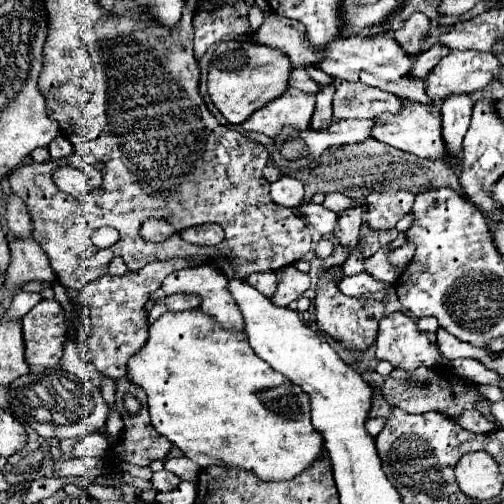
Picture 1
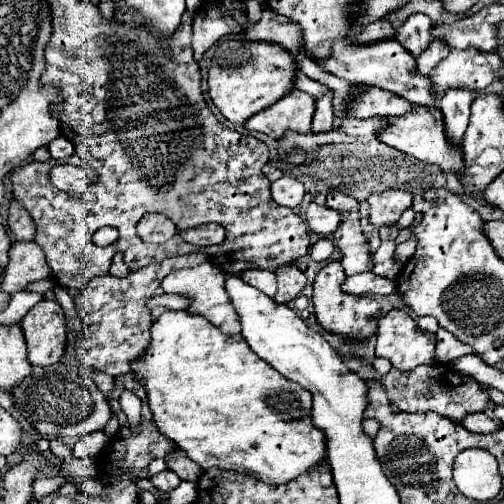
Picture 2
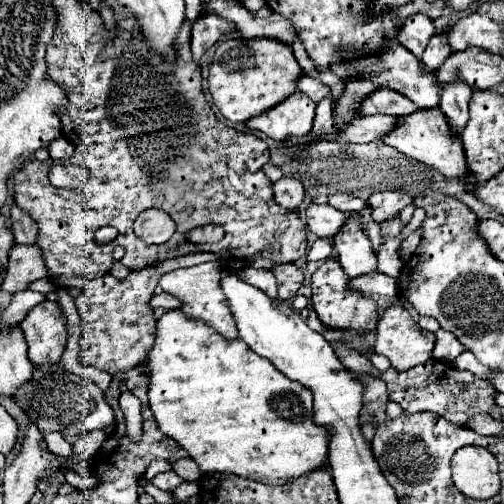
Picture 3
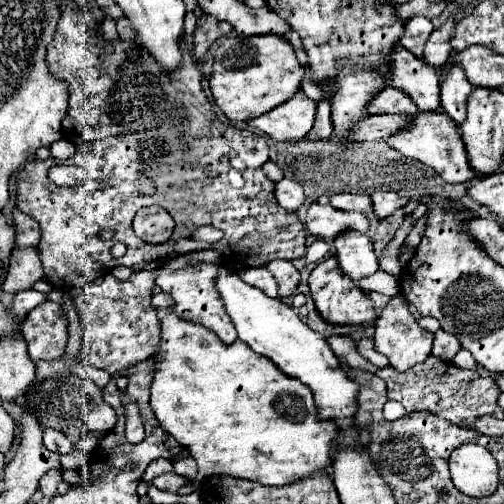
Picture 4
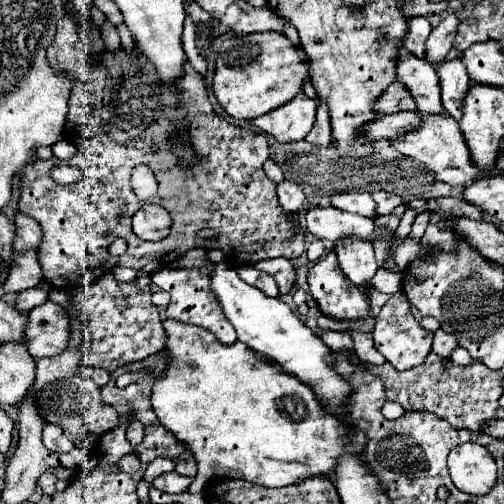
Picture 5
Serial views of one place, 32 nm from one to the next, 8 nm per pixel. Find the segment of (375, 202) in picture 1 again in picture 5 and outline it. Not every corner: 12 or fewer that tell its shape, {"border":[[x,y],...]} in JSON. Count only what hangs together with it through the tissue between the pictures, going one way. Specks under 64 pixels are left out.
{"border":[[374,192],[378,216],[392,214],[404,204],[394,192]]}

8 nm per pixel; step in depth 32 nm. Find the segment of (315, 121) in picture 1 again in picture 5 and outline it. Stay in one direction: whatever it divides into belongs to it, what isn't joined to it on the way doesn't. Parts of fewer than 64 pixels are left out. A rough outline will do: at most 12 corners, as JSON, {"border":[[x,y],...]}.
{"border":[[318,104],[314,128],[306,140],[328,146],[332,138],[326,104]]}

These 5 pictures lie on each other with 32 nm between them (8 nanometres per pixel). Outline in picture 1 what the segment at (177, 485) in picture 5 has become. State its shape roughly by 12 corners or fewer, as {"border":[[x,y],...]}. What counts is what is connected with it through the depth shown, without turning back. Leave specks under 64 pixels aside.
{"border":[[168,470],[156,472],[152,484],[159,492],[170,492],[180,478]]}

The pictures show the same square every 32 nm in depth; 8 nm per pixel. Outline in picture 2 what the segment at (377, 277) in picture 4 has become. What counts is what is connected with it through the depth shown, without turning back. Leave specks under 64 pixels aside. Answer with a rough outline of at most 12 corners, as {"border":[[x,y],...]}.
{"border":[[372,272],[346,278],[346,294],[388,294],[396,292],[392,280]]}

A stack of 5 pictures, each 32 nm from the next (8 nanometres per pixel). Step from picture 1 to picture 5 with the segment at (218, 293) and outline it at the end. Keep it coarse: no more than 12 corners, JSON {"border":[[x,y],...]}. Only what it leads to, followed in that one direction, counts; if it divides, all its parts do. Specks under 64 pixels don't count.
{"border":[[158,270],[170,292],[166,316],[208,328],[222,344],[238,340],[212,294],[212,270]]}

